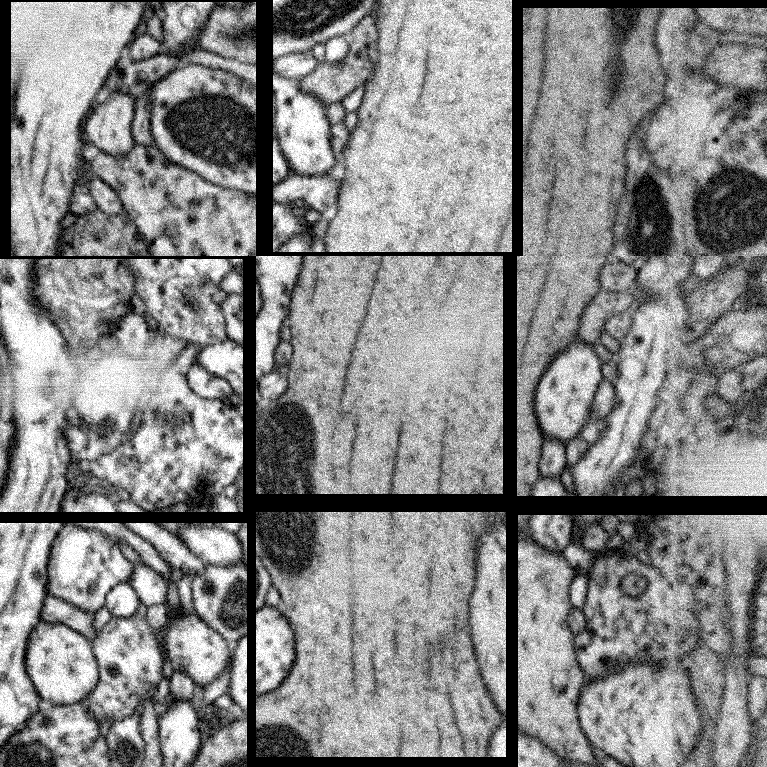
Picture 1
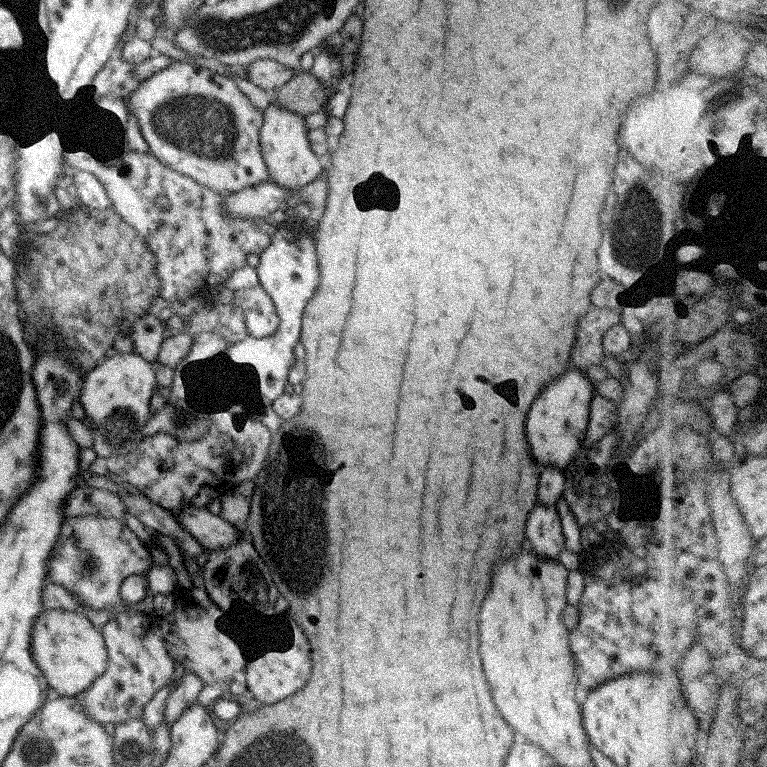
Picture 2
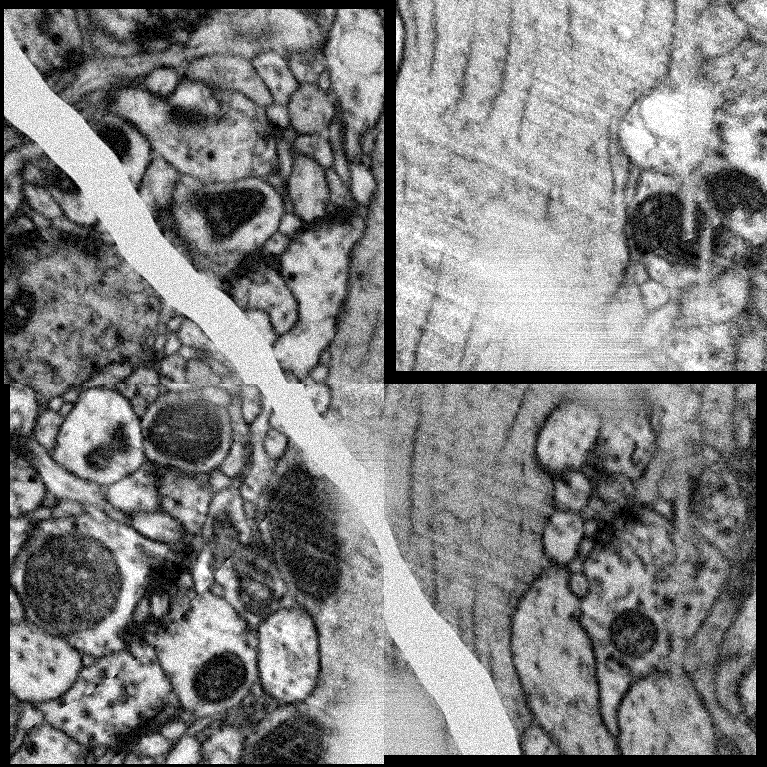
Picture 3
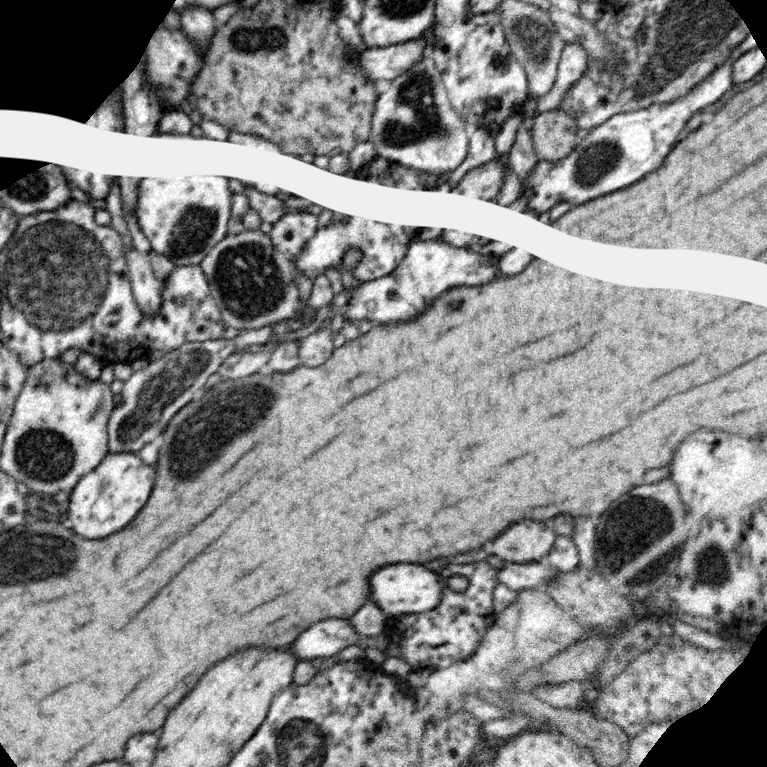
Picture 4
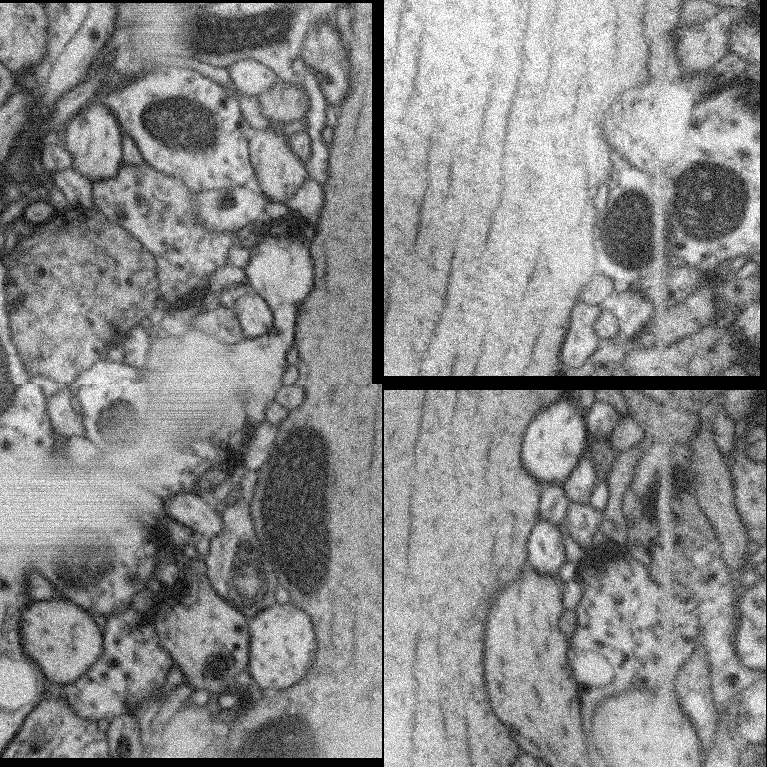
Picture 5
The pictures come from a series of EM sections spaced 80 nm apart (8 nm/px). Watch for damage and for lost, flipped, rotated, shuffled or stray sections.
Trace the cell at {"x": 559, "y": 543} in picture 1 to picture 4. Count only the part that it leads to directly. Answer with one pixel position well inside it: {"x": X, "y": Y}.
{"x": 326, "y": 640}

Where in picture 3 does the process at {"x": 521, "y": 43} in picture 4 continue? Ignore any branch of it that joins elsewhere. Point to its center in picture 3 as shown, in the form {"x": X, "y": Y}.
{"x": 221, "y": 72}

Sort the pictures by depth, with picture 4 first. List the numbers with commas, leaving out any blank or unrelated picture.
4, 3, 5, 2, 1

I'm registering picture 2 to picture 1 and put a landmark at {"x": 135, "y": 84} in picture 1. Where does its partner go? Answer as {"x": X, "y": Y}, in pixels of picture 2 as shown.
{"x": 124, "y": 83}

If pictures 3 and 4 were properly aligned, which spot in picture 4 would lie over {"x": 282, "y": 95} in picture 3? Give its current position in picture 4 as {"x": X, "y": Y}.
{"x": 552, "y": 98}

